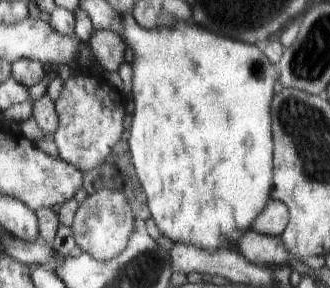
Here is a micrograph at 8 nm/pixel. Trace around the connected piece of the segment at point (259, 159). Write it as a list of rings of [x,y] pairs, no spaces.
[[[130,16],[130,28],[126,28],[126,40],[124,42],[134,52],[134,63],[131,64],[134,72],[134,118],[129,126],[127,141],[137,172],[137,177],[143,186],[147,198],[150,216],[156,222],[162,235],[170,238],[175,245],[194,244],[199,249],[216,252],[236,250],[237,241],[248,231],[254,220],[262,216],[263,211],[272,200],[270,193],[273,185],[273,158],[272,158],[272,126],[270,126],[270,104],[276,84],[276,72],[274,66],[268,62],[268,57],[262,54],[262,48],[257,45],[249,45],[228,37],[212,34],[208,30],[194,24],[176,24],[169,29],[142,30],[136,28],[136,19]]]

